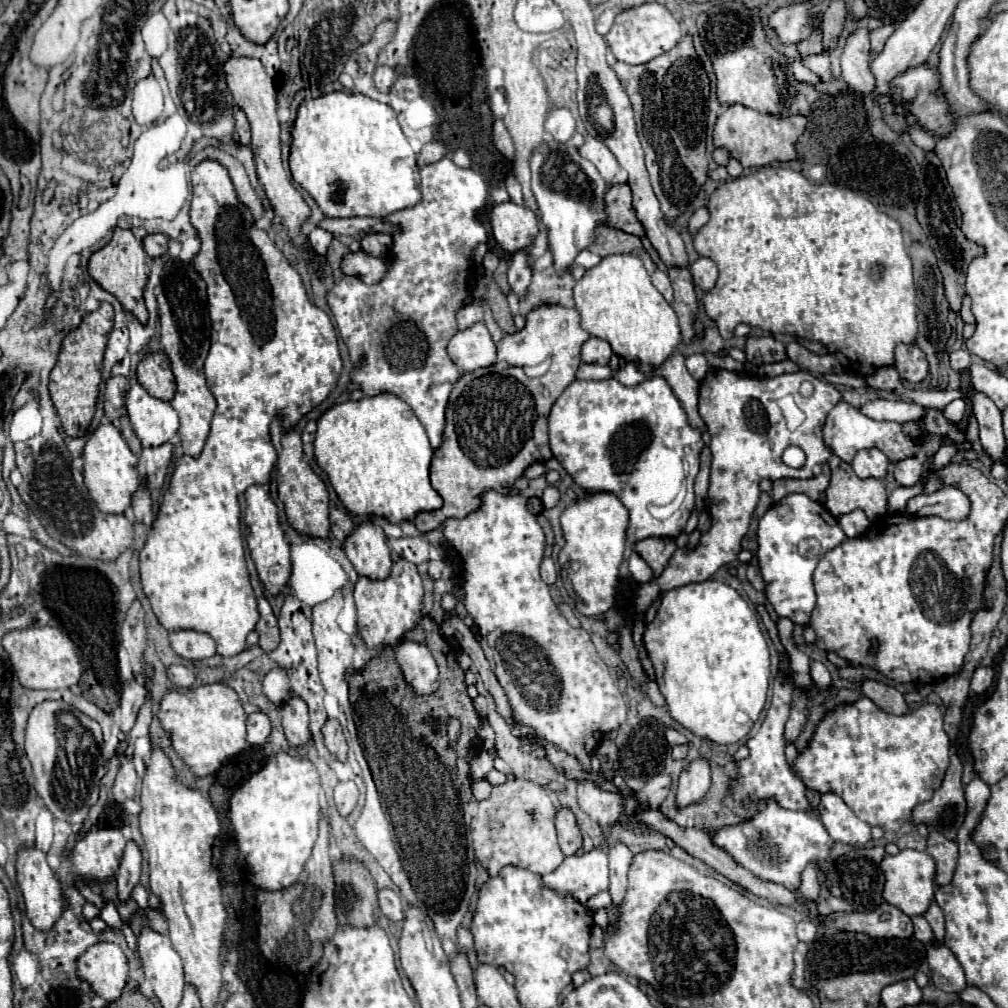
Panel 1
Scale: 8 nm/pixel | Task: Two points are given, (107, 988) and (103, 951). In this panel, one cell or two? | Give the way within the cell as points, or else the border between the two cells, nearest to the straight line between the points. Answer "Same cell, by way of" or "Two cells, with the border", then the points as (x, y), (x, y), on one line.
Same cell, by way of (105, 970)

